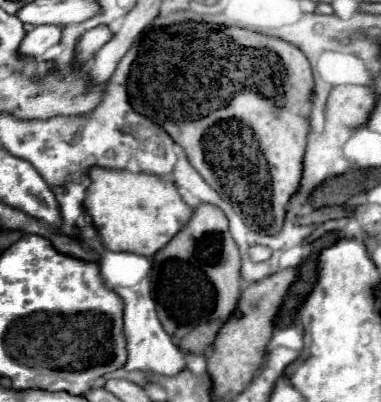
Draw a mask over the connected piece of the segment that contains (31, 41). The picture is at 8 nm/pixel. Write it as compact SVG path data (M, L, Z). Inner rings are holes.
M40 25L26 33L24 41L20 43L20 53L26 57L40 57L48 47L56 45L62 39L60 25Z

